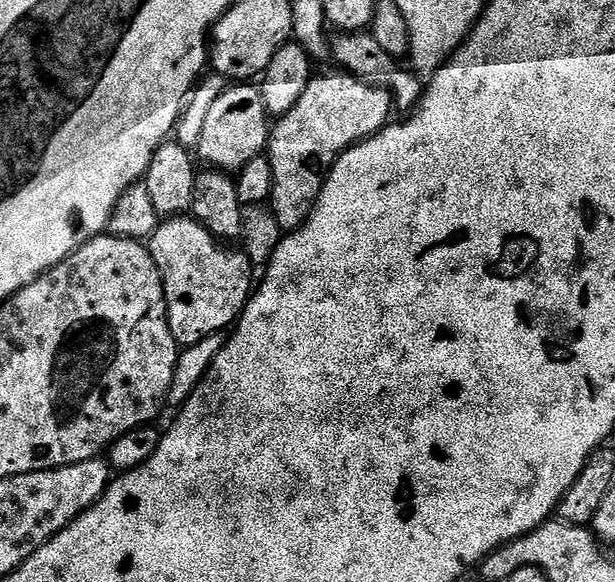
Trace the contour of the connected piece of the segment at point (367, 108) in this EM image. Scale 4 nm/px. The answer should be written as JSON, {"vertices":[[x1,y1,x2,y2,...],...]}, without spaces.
{"vertices":[[336,72,325,73,322,77,310,76,307,91,299,95,299,103,295,103,295,107,291,107,291,111,287,111,282,117,276,118,272,126,267,156,271,163,273,186,267,204,283,231,298,229,311,215,313,205,319,199,319,191,323,187,325,177,331,171,333,164,352,145,375,136,377,132,390,124,389,112,394,112,395,106,389,90,380,89,377,85,368,85,366,81,361,81,351,73]]}

